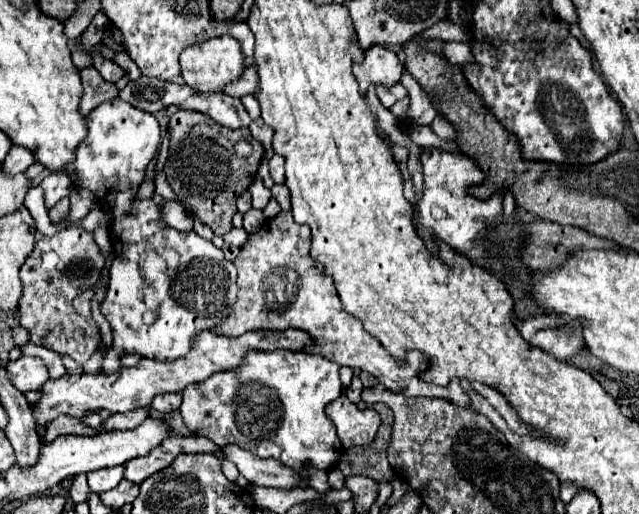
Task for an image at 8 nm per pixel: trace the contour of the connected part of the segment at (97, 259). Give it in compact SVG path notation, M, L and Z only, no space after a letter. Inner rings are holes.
M70 225L52 237L40 237L20 267L22 299L18 303L20 325L30 331L30 341L48 347L60 355L68 355L78 363L86 363L98 349L100 329L94 319L76 313L72 301L78 293L92 287L106 259L100 253L94 237L80 225Z

